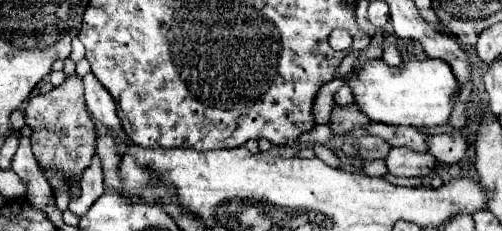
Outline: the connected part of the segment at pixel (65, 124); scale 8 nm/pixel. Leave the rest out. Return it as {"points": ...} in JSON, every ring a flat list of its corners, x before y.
{"points":[[76,74,68,76,48,94,30,98,26,108,26,124,32,126,32,152,38,166,58,170,64,180,70,180,70,176,80,178,80,172,88,168,92,152,96,150,96,126,84,104,82,78]]}

